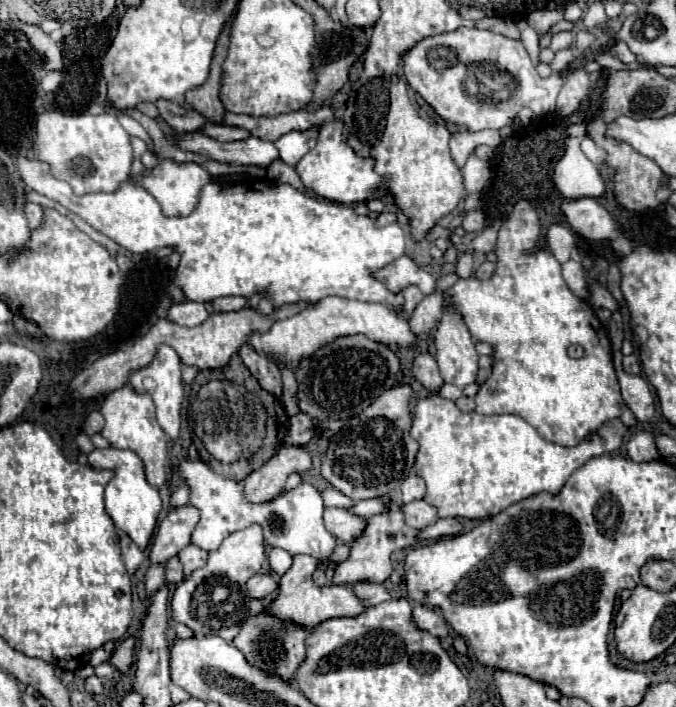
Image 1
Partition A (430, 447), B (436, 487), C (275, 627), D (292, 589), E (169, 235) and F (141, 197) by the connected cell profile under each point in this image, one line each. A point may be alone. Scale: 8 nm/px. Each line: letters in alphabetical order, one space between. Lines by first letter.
A B
C
D
E F

